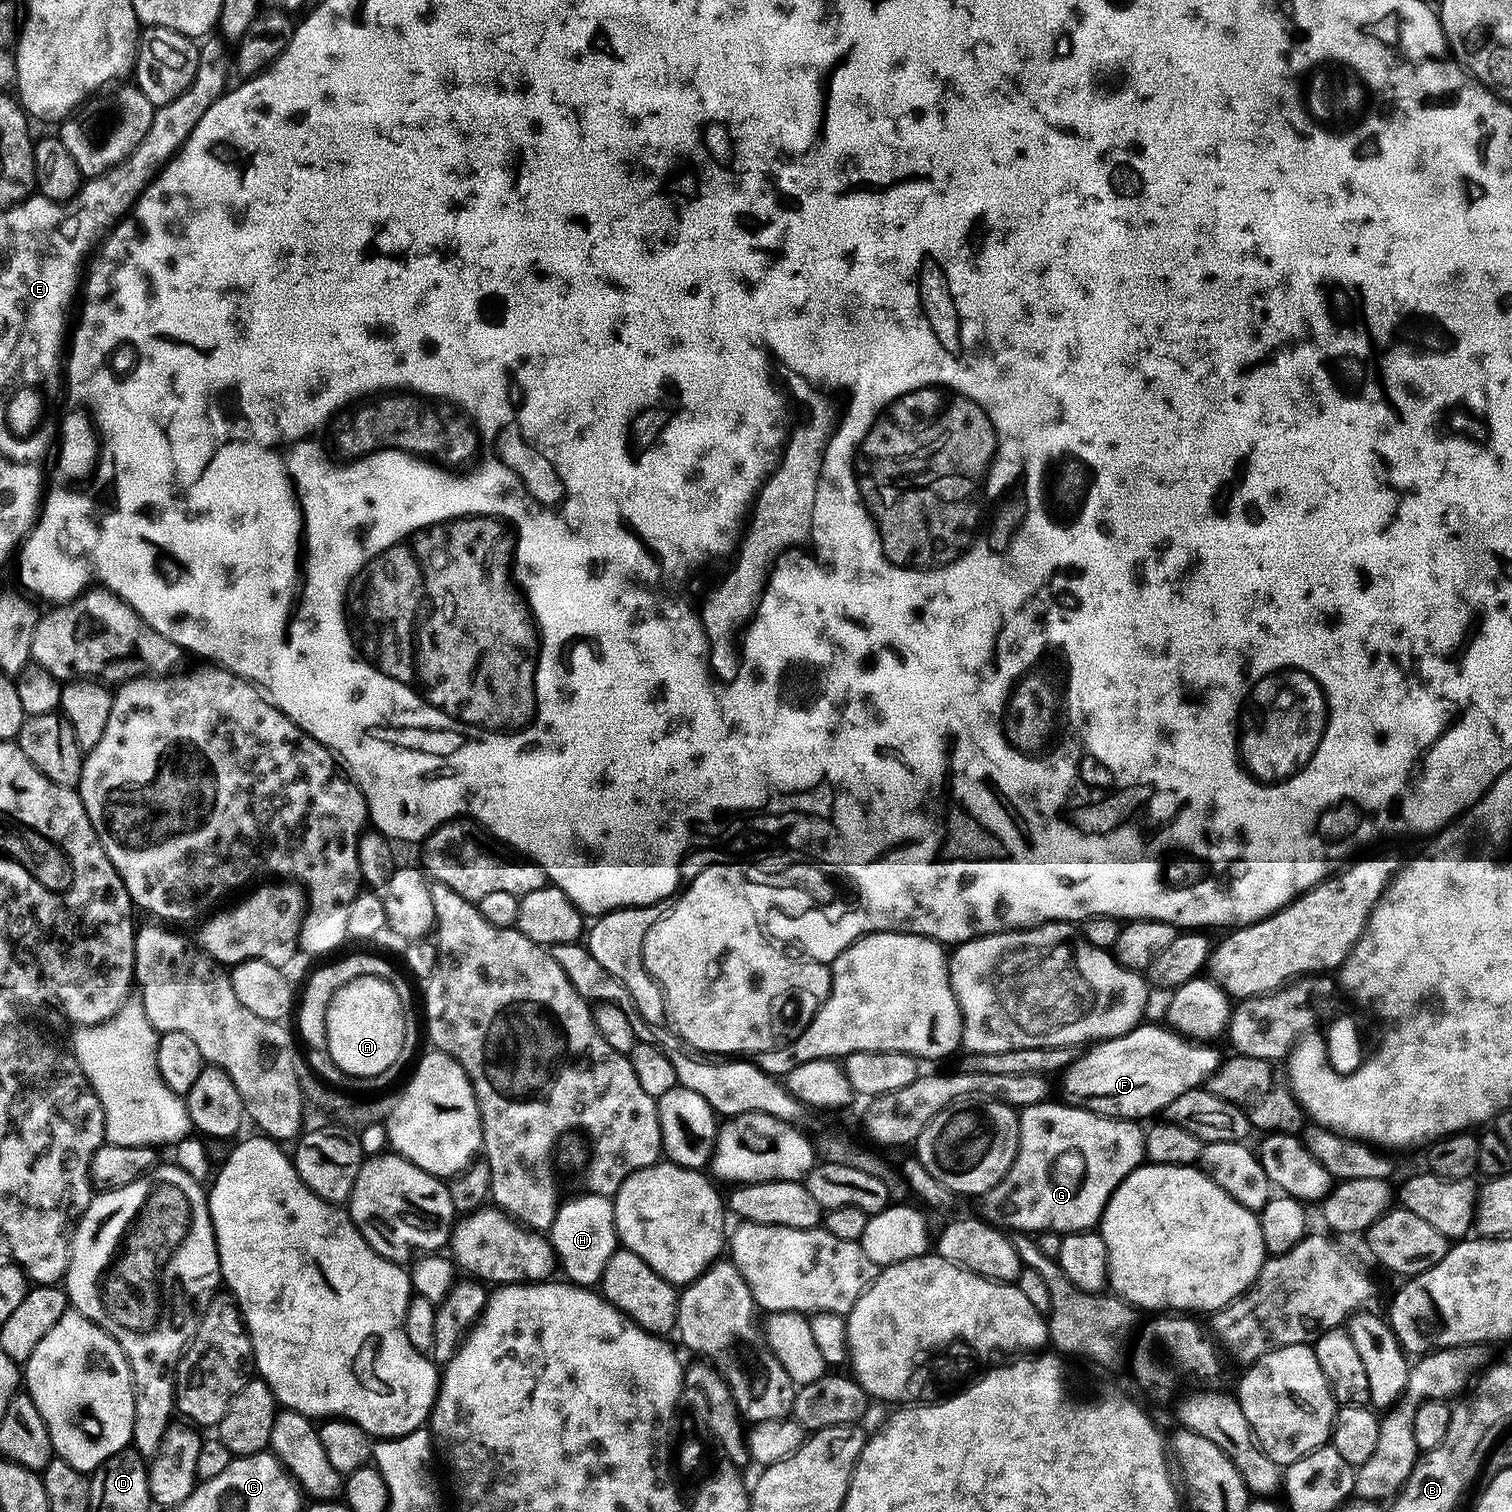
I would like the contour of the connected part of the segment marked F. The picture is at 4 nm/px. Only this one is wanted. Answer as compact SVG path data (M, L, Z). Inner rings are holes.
M1141 1023L1124 1036L1113 1036L1091 1047L1094 1049L1085 1051L1067 1068L1067 1103L1089 1108L1099 1116L1144 1122L1147 1116L1163 1113L1182 1094L1199 1089L1212 1077L1222 1063L1219 1050L1212 1047L1216 1046L1193 1042L1171 1027Z

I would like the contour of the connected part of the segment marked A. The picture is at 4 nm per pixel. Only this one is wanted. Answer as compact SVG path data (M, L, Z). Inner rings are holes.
M369 976L342 986L328 1007L326 1034L326 1050L347 1076L382 1075L387 1068L394 1067L396 1059L406 1052L408 1027L398 990L394 990L390 982L382 982L382 978Z

